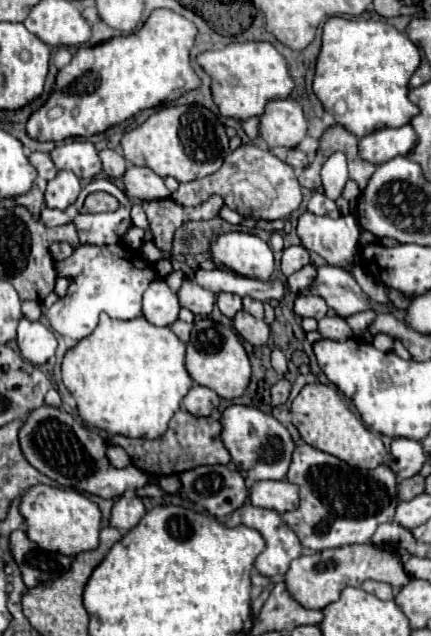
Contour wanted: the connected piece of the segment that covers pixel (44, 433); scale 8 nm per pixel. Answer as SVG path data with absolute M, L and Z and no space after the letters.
M42 405L30 413L24 427L20 429L20 447L28 463L58 485L92 493L102 499L118 499L124 491L136 491L150 481L154 481L168 495L176 495L180 491L180 475L150 477L134 465L124 469L112 467L106 457L106 441L98 433L82 427L82 423L78 423L72 415L56 407Z

